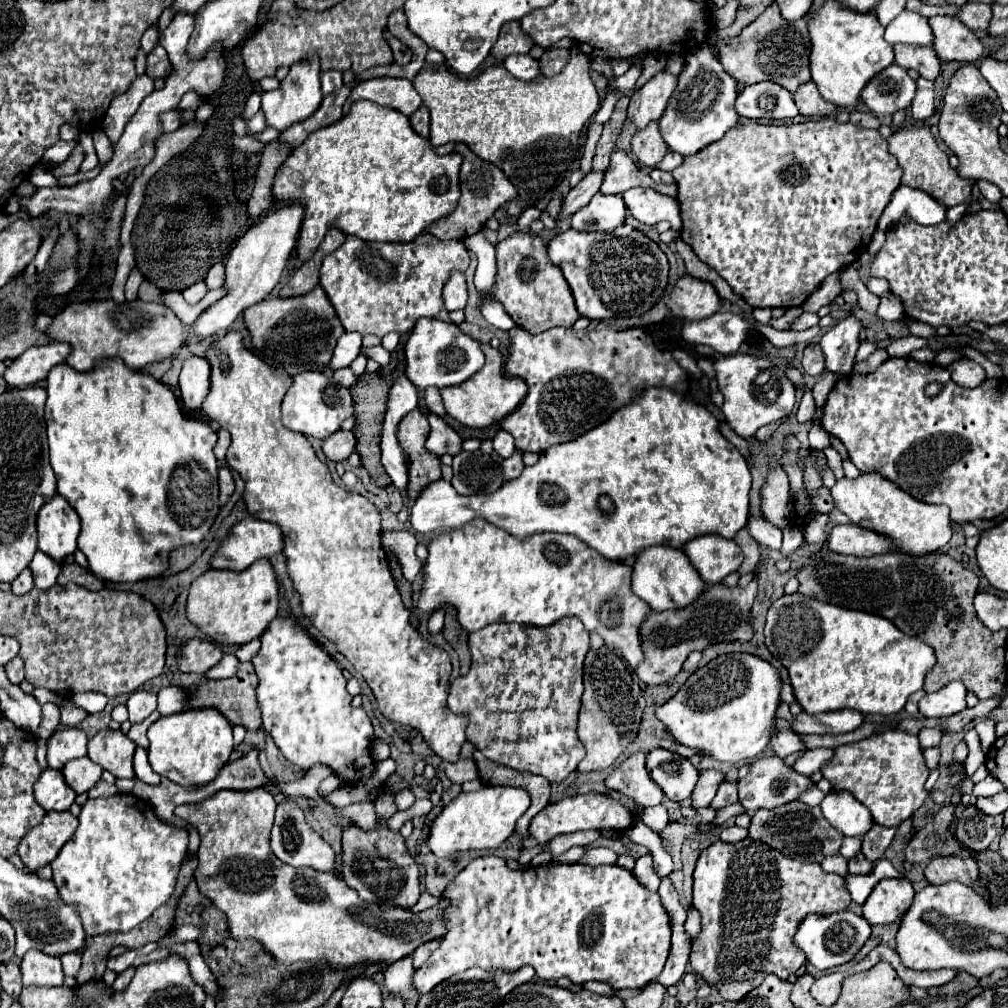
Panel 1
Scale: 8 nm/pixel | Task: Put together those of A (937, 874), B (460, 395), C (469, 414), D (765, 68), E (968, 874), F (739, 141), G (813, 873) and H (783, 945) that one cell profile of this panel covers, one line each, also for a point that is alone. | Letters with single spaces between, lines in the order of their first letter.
A E
B C
D
F
G H

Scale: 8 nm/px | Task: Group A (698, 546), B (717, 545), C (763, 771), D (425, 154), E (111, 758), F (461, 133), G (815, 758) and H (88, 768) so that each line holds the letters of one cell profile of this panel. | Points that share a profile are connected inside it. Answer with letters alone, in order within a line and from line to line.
A B
C
D
E
F
G
H

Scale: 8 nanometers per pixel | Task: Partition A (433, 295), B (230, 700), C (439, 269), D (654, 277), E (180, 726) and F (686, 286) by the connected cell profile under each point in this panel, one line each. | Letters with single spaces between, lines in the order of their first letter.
A C
B
D
E
F

